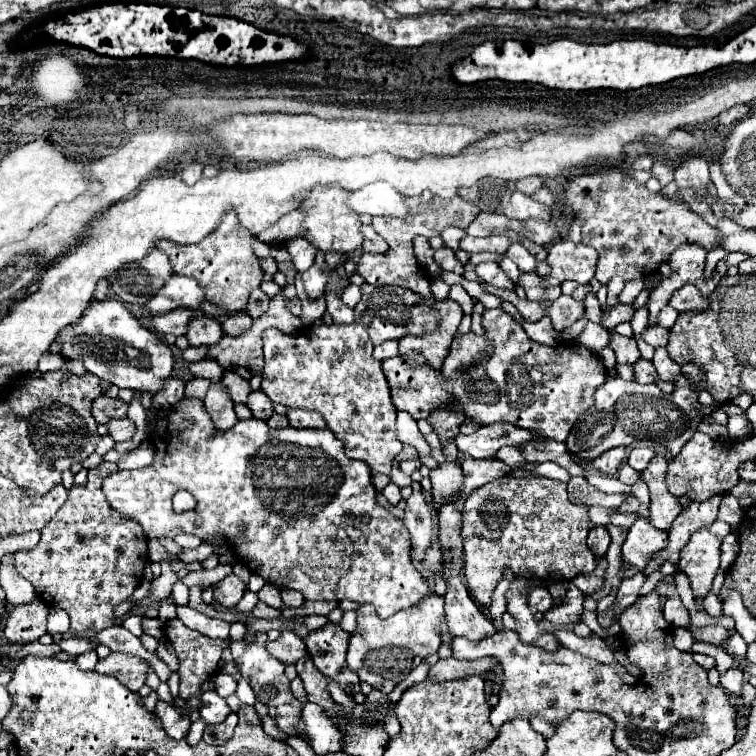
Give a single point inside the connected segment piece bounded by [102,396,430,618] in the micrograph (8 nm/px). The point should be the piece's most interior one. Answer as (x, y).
(297, 512)

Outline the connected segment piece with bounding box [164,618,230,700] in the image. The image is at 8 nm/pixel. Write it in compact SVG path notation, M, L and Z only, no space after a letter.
M178 618L166 622L164 636L166 636L168 642L176 648L176 654L178 654L178 658L180 658L180 670L178 670L178 674L180 674L180 698L188 700L188 698L192 698L194 694L200 692L200 686L210 678L210 674L216 674L216 672L218 672L220 656L222 656L224 648L230 646L230 642L202 636L200 632L190 630L188 626L184 626L182 620L178 620Z

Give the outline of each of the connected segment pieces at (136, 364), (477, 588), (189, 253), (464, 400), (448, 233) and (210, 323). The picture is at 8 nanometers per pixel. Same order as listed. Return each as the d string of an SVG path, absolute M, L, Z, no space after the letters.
M116 298L92 300L76 324L64 326L58 332L60 354L70 360L82 360L84 368L102 380L130 390L160 392L164 382L172 376L172 352L168 344L152 330L144 328L138 318Z
M504 476L480 486L466 498L462 512L464 574L470 594L482 608L488 608L490 596L496 584L502 580L502 572L506 568L510 568L514 576L522 578L558 578L566 582L580 572L592 572L592 568L596 568L596 558L588 548L586 538L594 526L596 524L588 516L588 506L572 504L566 494L566 484L560 480L550 480L542 476Z
M228 210L222 222L218 224L218 228L214 228L200 242L176 244L170 240L158 240L156 248L168 256L174 274L194 278L204 288L208 302L232 314L232 312L246 310L250 292L260 286L262 276L264 276L260 262L252 250L252 242L254 242L252 234L248 234L248 230L240 226L234 210Z
M502 308L484 310L482 326L484 336L492 344L492 356L484 362L474 362L466 370L458 370L452 378L444 378L440 370L428 366L418 354L382 360L382 372L396 410L404 410L420 420L428 418L432 410L460 404L464 416L480 426L508 422L564 442L578 416L594 404L594 392L606 382L606 368L600 364L598 354L580 344L538 344L530 340L524 328Z
M448 228L448 230L442 232L444 244L446 244L448 248L452 248L452 250L458 250L458 248L460 248L460 240L462 240L464 236L466 236L466 232L460 230L460 228Z
M196 316L190 320L190 326L188 326L188 332L186 332L188 340L190 340L190 346L214 346L222 340L224 332L222 332L222 326L216 318L210 318L210 316Z

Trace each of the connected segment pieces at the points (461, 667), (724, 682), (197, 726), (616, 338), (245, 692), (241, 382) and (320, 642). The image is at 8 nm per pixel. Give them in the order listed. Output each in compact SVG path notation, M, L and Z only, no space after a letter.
M446 658L438 660L430 668L430 680L446 682L446 680L456 680L464 676L474 676L474 674L486 674L494 670L498 664L498 658L480 658L480 660L458 660L458 658Z
M732 666L724 674L720 674L720 686L730 694L740 696L740 692L742 692L742 670L738 666Z
M202 718L192 723L190 726L190 732L188 732L188 736L186 736L186 738L188 738L188 742L190 742L190 744L200 742L200 740L202 740L205 727L206 723Z
M614 332L610 336L608 346L614 350L618 364L634 364L640 358L640 350L638 350L634 338L626 338L626 336L620 336Z
M242 678L242 680L238 682L236 696L238 696L238 700L240 700L240 702L244 702L244 704L255 704L256 702L254 691L250 688L248 682L246 682L246 678Z
M226 372L224 378L220 380L220 384L224 384L232 396L234 402L240 402L244 404L248 394L250 394L250 382L246 378L242 378L240 374L234 374L234 372Z
M332 622L310 632L304 638L308 656L312 658L314 666L330 680L338 682L348 696L356 696L360 692L360 680L346 666L348 642L350 642L350 634L344 632L340 624L332 624Z

